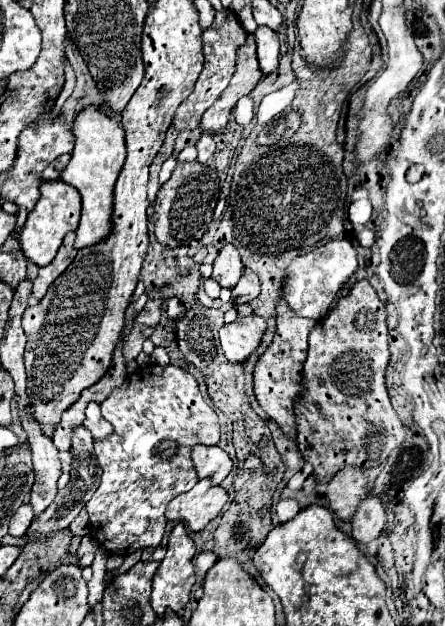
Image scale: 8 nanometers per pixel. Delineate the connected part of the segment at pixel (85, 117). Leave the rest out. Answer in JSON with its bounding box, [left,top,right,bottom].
[60,107,126,249]

